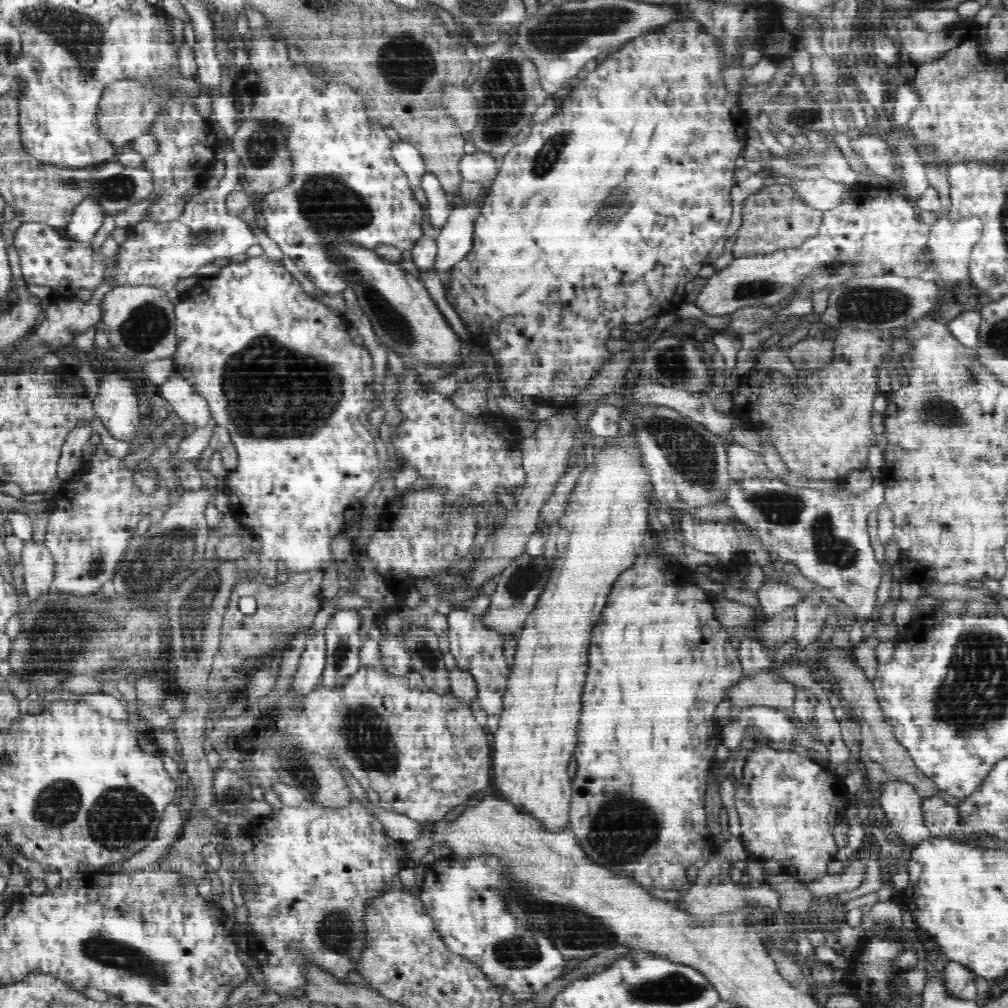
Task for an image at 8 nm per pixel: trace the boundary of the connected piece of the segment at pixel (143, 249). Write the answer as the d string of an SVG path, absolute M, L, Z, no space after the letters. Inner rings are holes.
M219 94L212 102L212 114L221 130L214 135L227 136L225 146L225 175L215 189L204 189L194 195L186 204L182 214L176 220L139 221L127 233L127 238L118 245L116 254L106 258L101 253L94 256L94 250L88 242L78 242L58 233L56 228L42 221L21 223L15 232L13 244L20 257L21 272L25 283L47 286L52 289L53 298L74 299L80 290L90 290L99 294L101 284L110 283L112 289L120 284L156 285L166 292L179 287L185 278L194 278L198 268L212 263L218 258L231 259L236 254L246 254L248 248L257 244L257 238L252 229L240 216L230 216L226 208L226 197L232 191L243 165L239 156L228 144L240 126L242 108L238 108L238 100L232 94ZM164 222L164 224L162 224Z

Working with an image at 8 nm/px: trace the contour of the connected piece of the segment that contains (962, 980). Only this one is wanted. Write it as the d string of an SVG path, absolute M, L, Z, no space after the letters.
M948 961L944 968L944 985L950 995L965 1001L978 1001L974 973L963 964Z

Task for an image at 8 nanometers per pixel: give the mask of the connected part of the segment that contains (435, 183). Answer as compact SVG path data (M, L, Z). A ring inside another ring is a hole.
M428 171L420 178L419 188L424 190L428 200L428 216L430 216L428 224L438 231L450 216L452 206L449 195L444 192L437 176Z

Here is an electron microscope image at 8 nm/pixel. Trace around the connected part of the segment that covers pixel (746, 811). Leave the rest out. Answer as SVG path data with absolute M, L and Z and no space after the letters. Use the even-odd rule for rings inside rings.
M758 744L758 748L749 752L741 784L736 790L734 800L747 853L761 862L778 860L783 874L804 884L822 878L822 875L827 873L828 864L836 859L839 849L832 835L836 820L842 817L850 806L845 780L808 758L800 758L792 750L774 750L766 744Z

